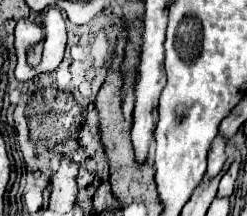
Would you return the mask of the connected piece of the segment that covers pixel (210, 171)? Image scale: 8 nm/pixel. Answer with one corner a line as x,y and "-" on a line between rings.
218,134
210,146
210,152
208,152
208,168
206,168
206,174
204,174
204,180
202,180
202,186
206,186
206,182
210,182
212,178
216,178
220,174
220,170
224,168
224,144
226,140

